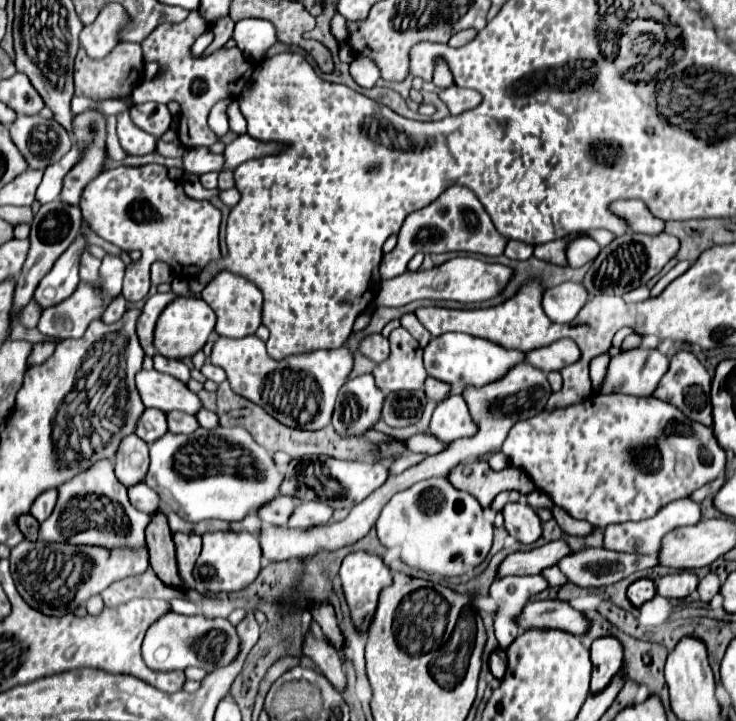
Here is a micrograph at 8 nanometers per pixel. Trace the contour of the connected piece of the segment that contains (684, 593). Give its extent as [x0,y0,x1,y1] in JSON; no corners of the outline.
[655,571,697,599]

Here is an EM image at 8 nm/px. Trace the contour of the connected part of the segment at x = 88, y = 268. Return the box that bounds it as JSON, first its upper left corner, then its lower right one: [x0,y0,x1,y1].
[79,251,101,285]

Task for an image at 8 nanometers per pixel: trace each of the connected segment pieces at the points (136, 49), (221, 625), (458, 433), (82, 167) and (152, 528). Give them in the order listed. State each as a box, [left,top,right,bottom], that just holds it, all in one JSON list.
[[75,43,145,101],[143,613,239,673],[429,395,477,443],[61,109,107,205],[145,513,185,591]]

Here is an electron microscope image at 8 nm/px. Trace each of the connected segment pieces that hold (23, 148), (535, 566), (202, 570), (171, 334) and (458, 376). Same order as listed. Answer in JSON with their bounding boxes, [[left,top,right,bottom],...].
[[9,115,73,169],[497,541,571,579],[195,531,261,591],[153,297,215,359],[423,333,525,387]]

